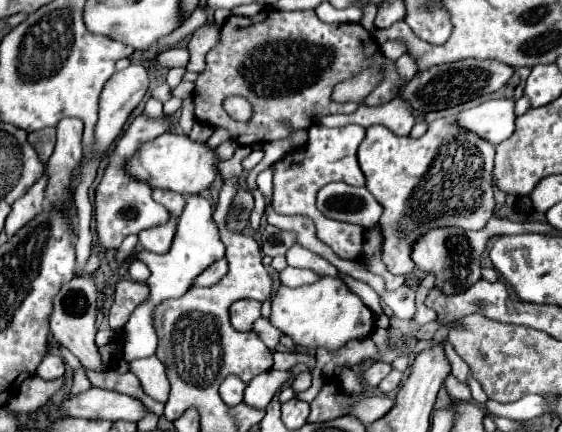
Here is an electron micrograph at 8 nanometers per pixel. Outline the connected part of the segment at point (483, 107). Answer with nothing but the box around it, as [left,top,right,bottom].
[453,98,515,144]

